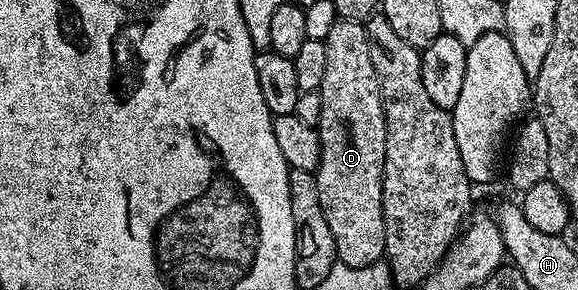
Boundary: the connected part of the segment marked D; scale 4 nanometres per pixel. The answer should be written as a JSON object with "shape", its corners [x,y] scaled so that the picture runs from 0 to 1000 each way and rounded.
{"shape":[[[581,66],[576,103],[564,131],[569,200],[562,224],[562,269],[555,269],[555,407],[552,459],[552,576],[545,583],[548,683],[555,683],[555,724],[569,797],[576,807],[585,907],[606,924],[638,924],[666,883],[666,738],[663,734],[663,576],[666,545],[666,462],[670,424],[663,390],[663,328],[652,283],[652,241],[638,200],[638,131],[633,93],[618,69]]]}

